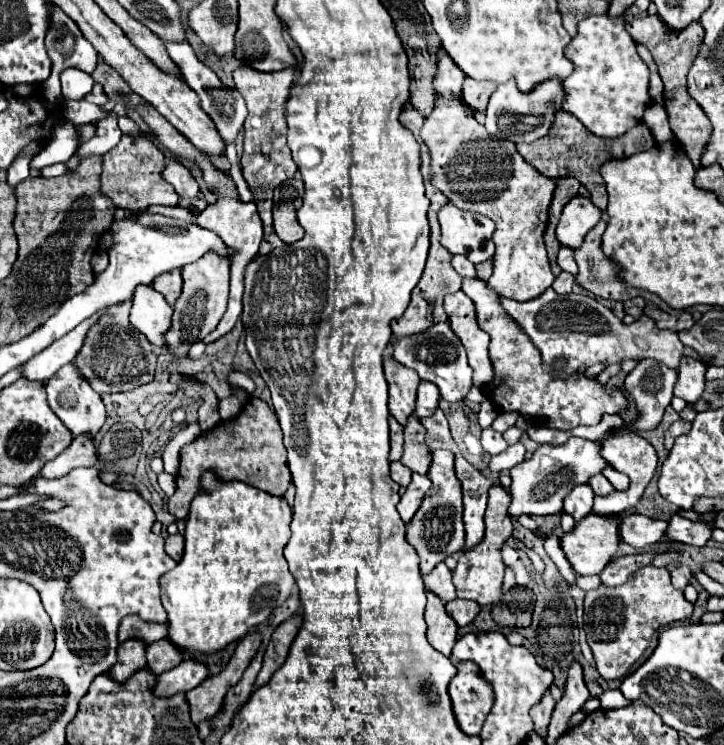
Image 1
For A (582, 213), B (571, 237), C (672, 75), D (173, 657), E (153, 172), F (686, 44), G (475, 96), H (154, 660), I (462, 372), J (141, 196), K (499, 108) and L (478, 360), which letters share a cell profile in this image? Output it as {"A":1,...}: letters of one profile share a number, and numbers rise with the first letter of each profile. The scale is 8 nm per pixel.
{"A":1,"B":1,"C":2,"D":3,"E":4,"F":2,"G":5,"H":3,"I":6,"J":4,"K":7,"L":8}

